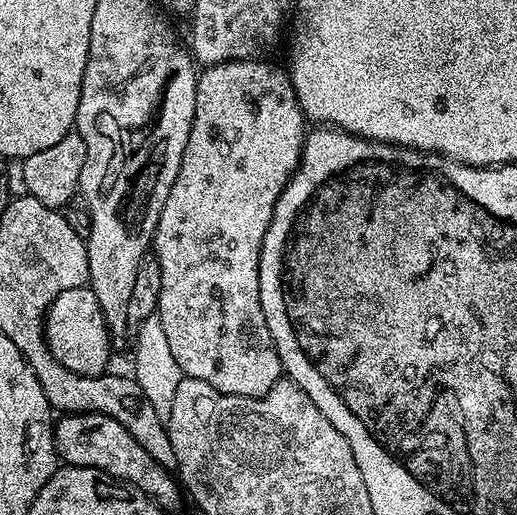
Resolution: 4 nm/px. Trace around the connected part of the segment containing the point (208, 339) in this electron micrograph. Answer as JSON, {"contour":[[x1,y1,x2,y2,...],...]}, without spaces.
{"contour":[[263,58,227,60,224,64,204,67,198,73,195,81,195,117,189,142,181,158,181,170,177,170,177,182,173,182,169,198,165,198,165,206,155,227,153,241,153,255,161,266,161,298,157,315,161,318,161,326,165,329,169,350,173,353,173,358,177,358,177,366,181,366,184,376,209,382,209,386,213,386,219,392,238,396,263,396,284,375,283,363,275,349,273,334,269,334,269,322,265,322,265,310,261,308,259,255,277,202,299,168,305,139,305,127,303,128,305,117,302,108,299,107,299,100,295,97,295,87,291,85,290,71,286,67,278,68,275,64,266,64,265,61]]}

